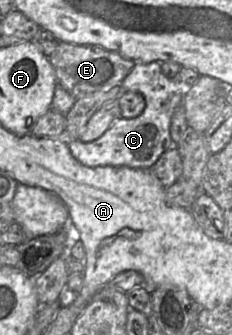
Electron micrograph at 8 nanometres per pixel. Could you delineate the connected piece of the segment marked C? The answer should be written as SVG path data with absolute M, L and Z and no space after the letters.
M161 62L135 63L121 83L122 91L140 93L145 99L144 111L137 117L115 120L98 139L83 143L68 141L71 155L82 165L90 168L102 166L126 166L134 169L150 169L160 156L171 149L174 143L170 136L171 118L182 104L185 88L178 79L167 78L161 70Z

